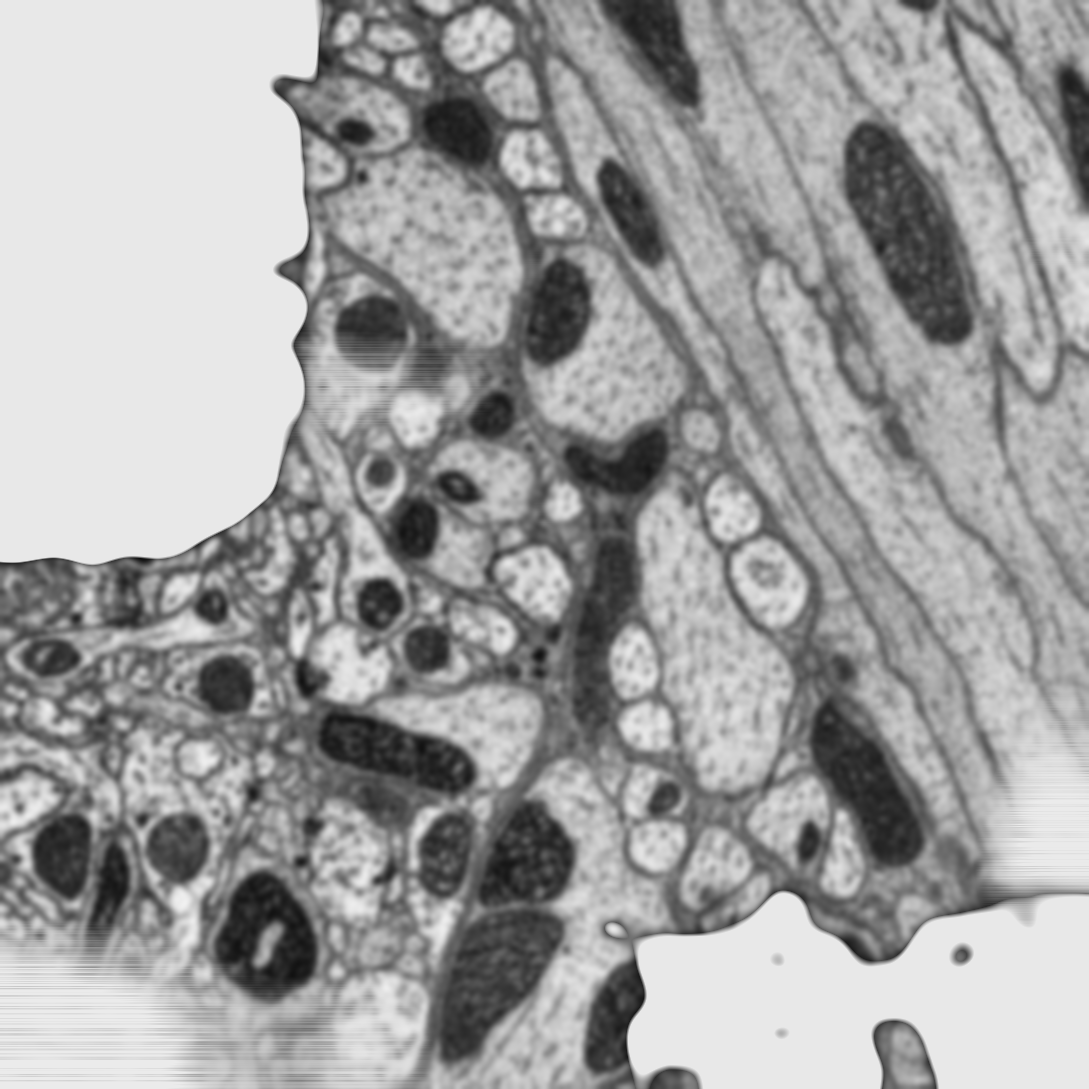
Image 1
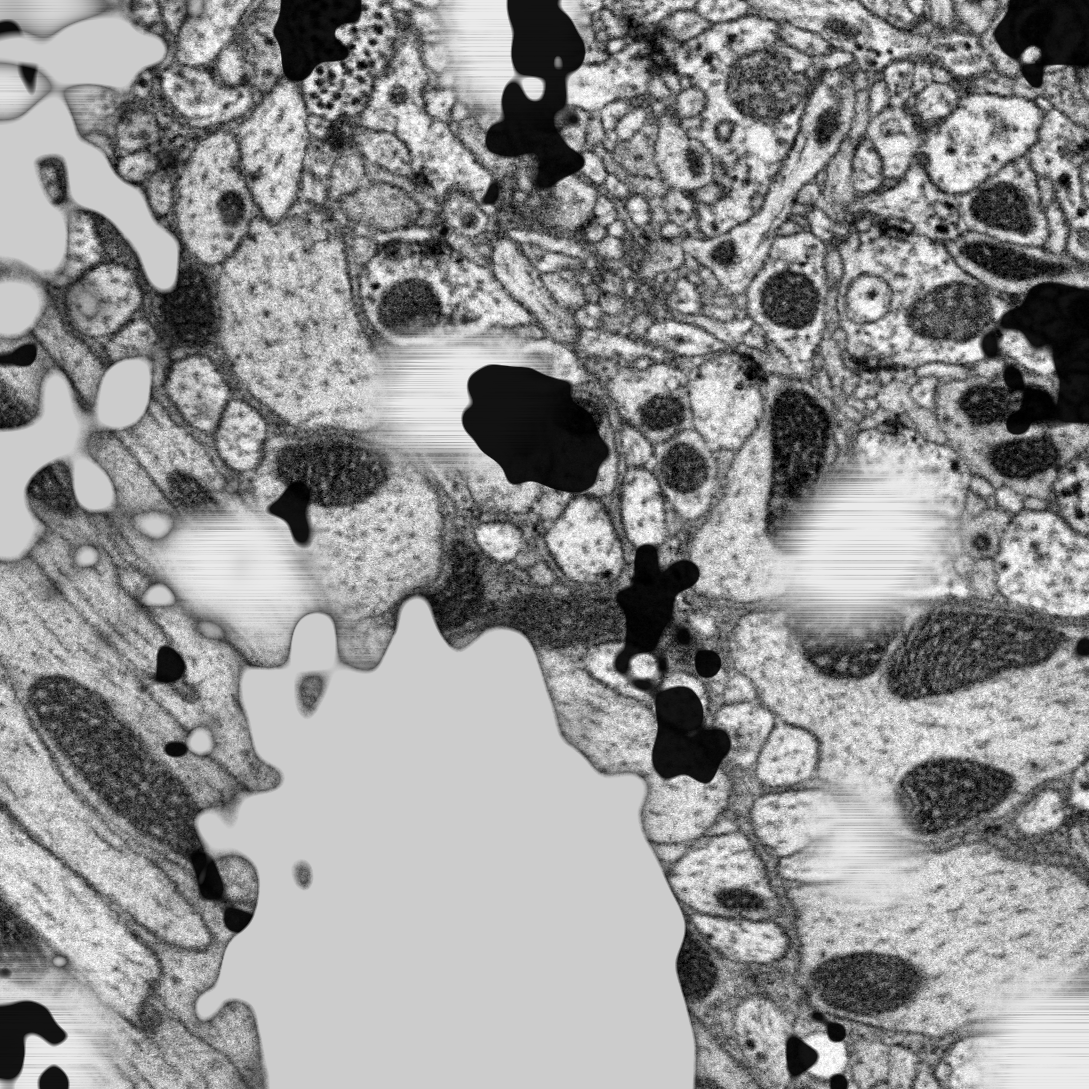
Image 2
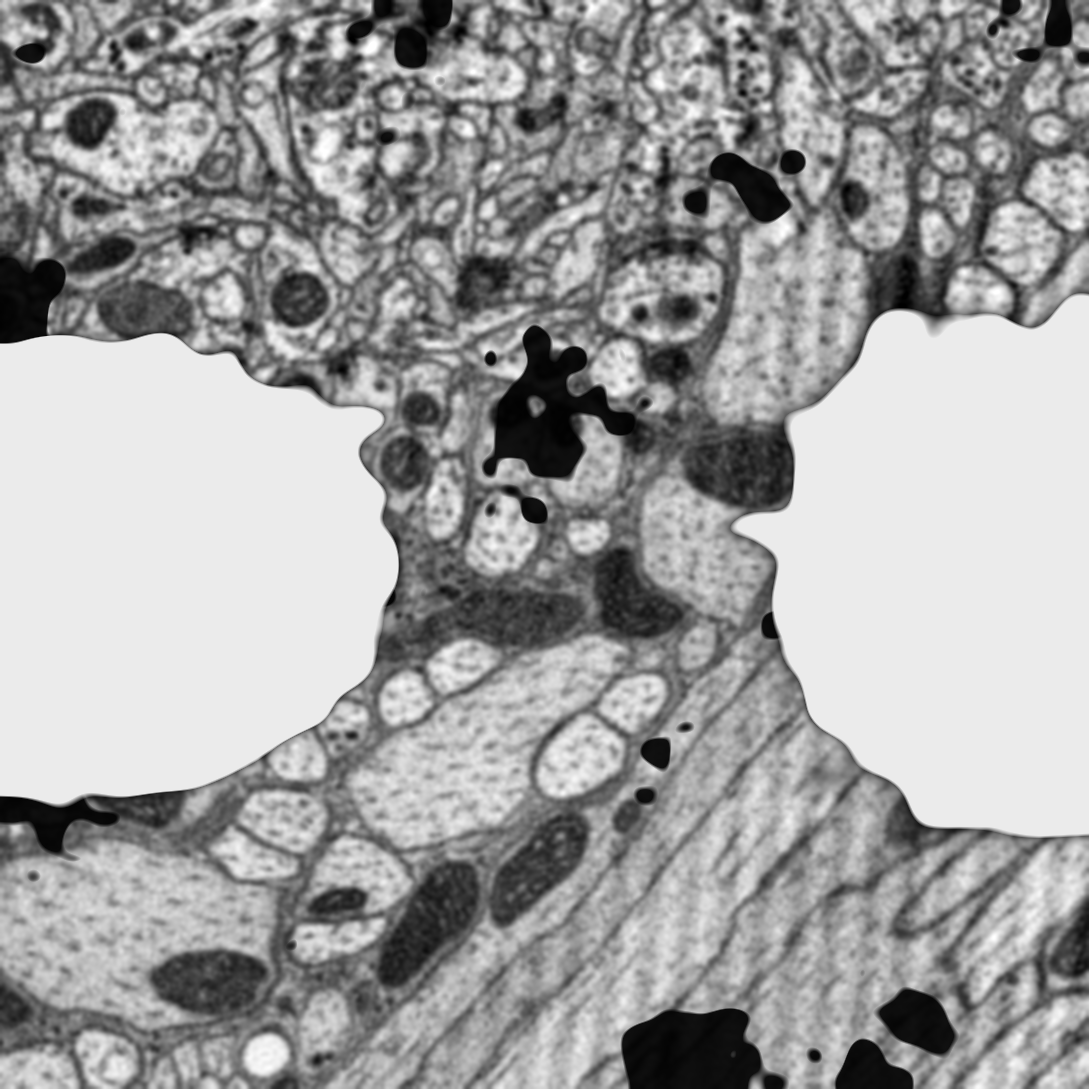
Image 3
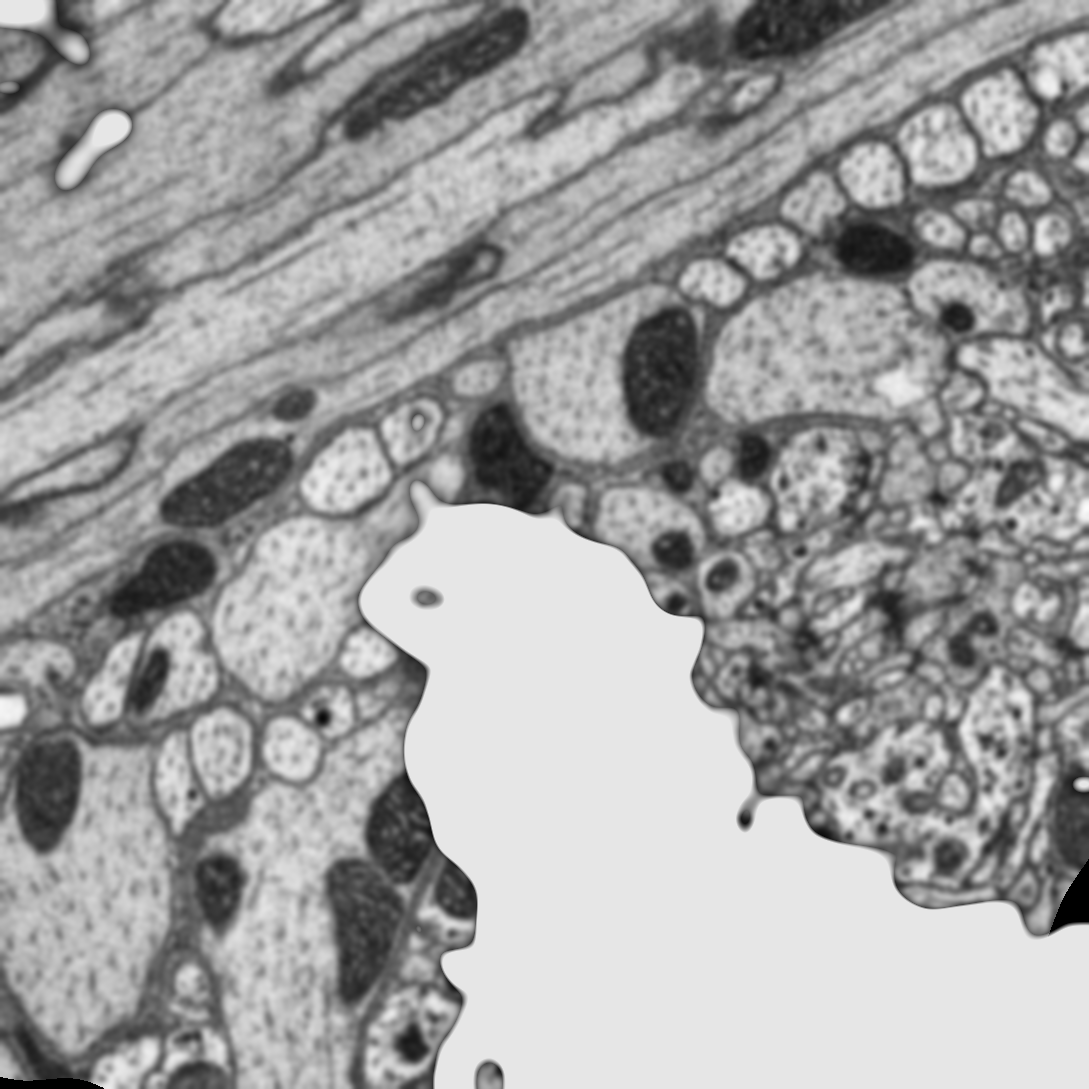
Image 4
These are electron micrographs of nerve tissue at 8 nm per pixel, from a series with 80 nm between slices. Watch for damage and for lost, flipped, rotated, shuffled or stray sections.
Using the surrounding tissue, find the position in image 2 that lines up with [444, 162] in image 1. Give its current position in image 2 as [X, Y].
[224, 313]

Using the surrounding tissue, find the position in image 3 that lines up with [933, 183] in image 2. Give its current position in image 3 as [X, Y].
[155, 183]

